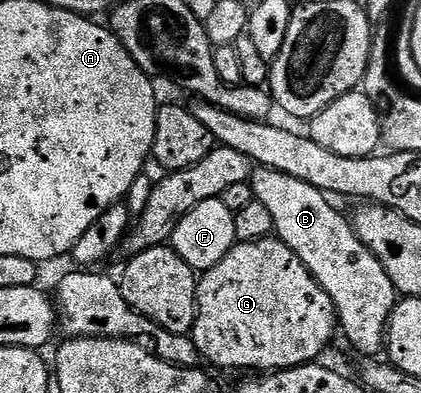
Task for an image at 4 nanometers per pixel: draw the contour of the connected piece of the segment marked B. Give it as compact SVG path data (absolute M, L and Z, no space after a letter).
M256 165L250 173L250 184L252 186L252 195L255 201L262 203L266 211L270 211L272 228L275 236L298 259L302 259L304 266L310 271L313 279L330 295L332 306L336 308L336 319L339 332L344 333L344 337L357 349L364 353L365 358L372 359L377 356L376 353L385 348L386 334L388 331L388 317L394 311L398 294L386 267L375 255L365 247L362 239L358 239L355 229L352 228L351 220L347 216L343 217L334 206L331 205L329 194L324 193L318 187L310 187L310 183L302 183L302 179L294 179L282 171L274 171L265 165Z

